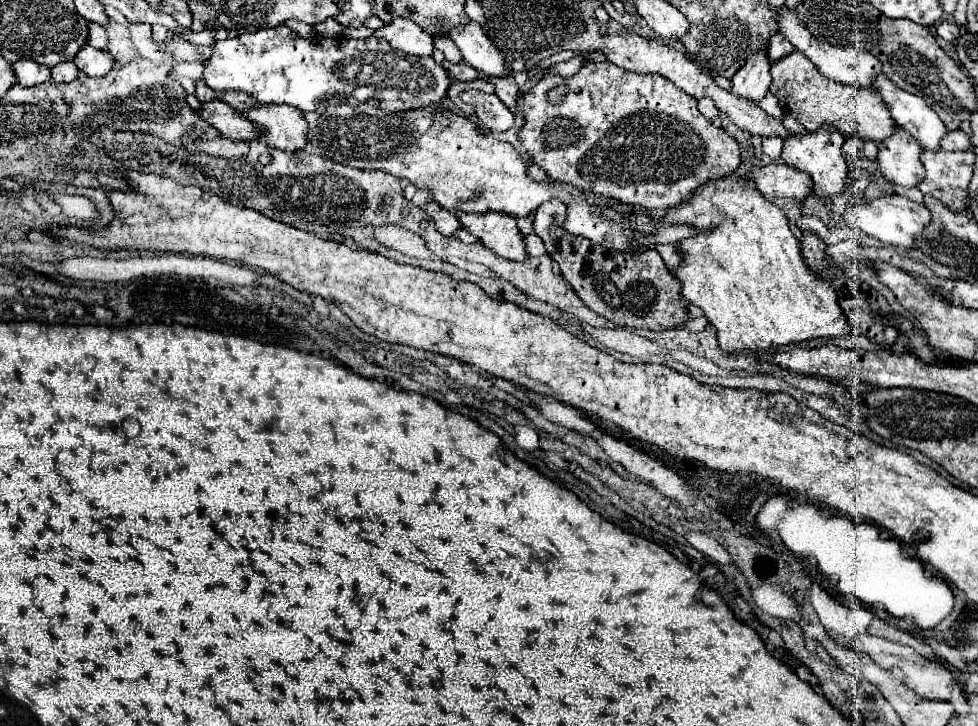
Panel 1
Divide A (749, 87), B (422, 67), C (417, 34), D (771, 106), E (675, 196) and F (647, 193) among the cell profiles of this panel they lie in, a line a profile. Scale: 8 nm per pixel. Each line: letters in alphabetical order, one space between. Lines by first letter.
A
B
C
D
E F

